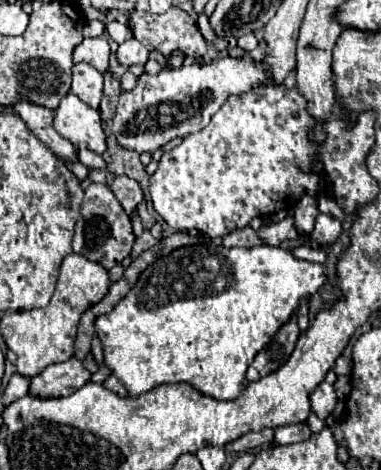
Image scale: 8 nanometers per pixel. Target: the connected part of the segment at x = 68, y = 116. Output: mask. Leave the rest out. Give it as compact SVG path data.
M72 91L54 109L54 129L78 149L86 147L94 153L104 153L106 149L98 111L84 105Z

